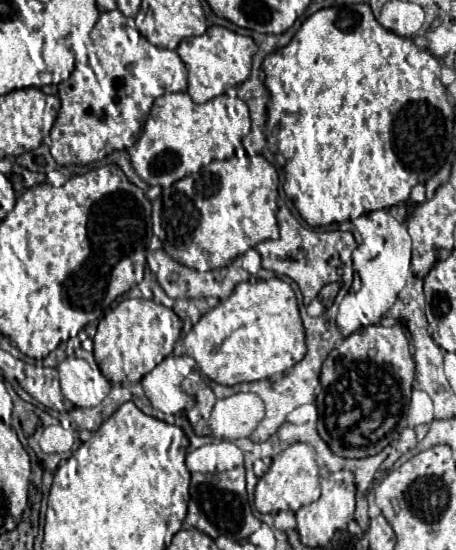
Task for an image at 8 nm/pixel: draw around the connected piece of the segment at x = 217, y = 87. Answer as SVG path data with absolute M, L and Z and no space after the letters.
M212 25L206 29L204 35L184 39L176 51L188 69L188 95L192 97L192 101L204 103L248 79L252 55L256 53L256 43L252 37L238 35L226 27Z

